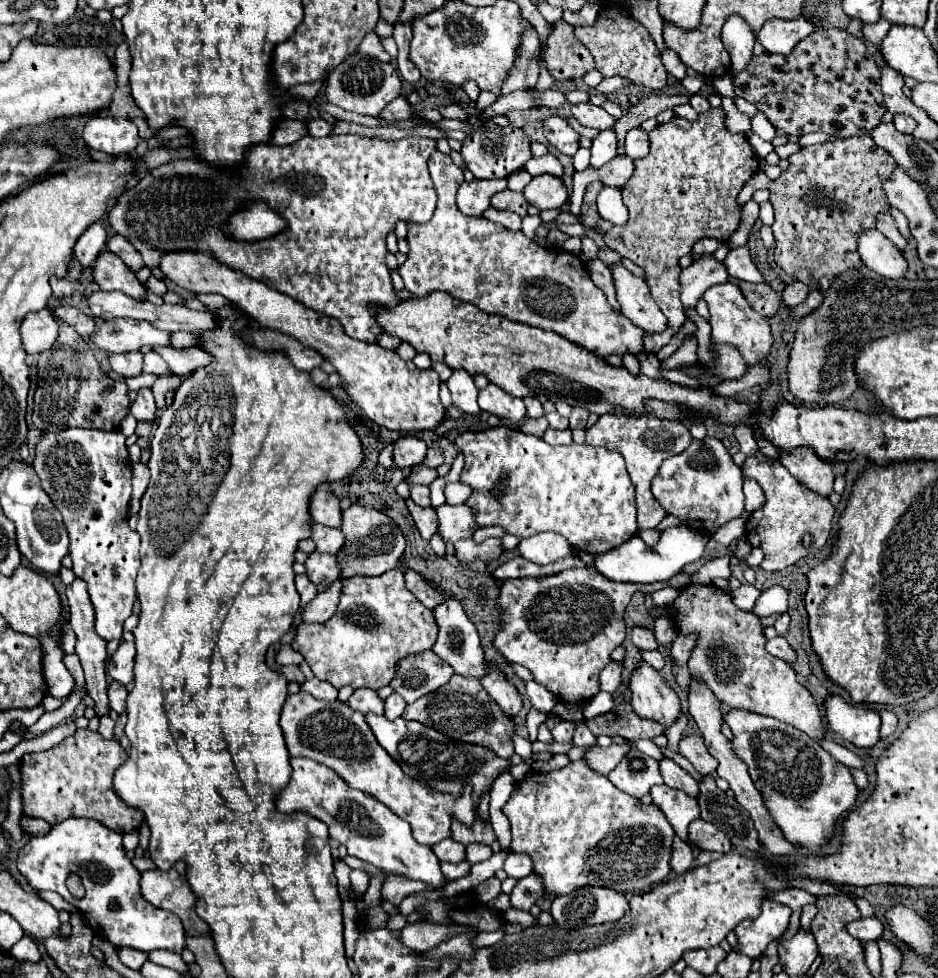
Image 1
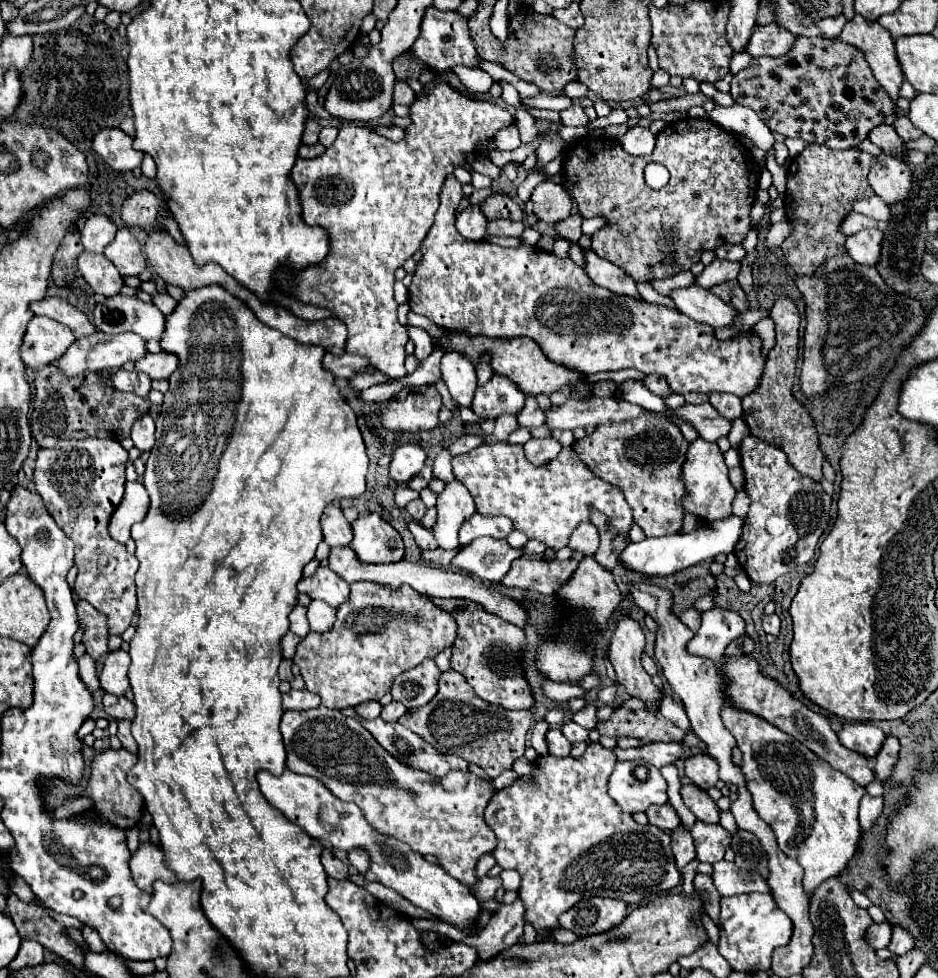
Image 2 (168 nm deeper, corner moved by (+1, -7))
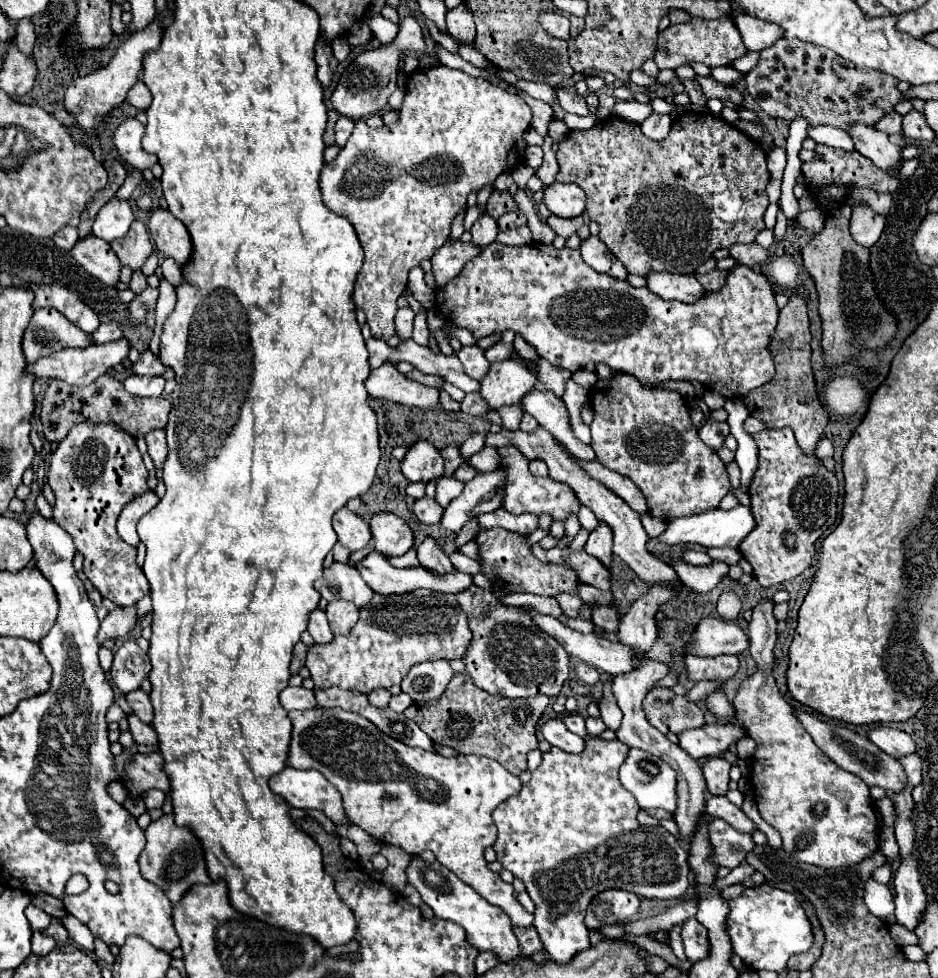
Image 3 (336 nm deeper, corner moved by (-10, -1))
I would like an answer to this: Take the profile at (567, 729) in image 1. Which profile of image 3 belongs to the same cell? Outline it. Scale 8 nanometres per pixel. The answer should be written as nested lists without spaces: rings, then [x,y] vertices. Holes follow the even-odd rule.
[[[554,718],[554,720],[548,720],[544,726],[542,726],[542,736],[556,748],[564,750],[564,752],[570,752],[570,754],[580,754],[584,750],[584,738],[576,736],[574,732],[570,732],[564,722],[560,718]]]

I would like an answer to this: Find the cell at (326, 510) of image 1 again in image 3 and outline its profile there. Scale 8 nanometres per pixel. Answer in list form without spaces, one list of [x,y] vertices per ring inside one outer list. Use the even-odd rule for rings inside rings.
[[[346,506],[334,514],[332,522],[334,522],[334,532],[338,534],[338,542],[342,542],[352,552],[364,548],[372,538],[368,522],[364,522],[358,514],[350,512]]]

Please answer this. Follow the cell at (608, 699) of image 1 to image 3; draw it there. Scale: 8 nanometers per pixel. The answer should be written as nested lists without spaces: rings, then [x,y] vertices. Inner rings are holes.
[[[588,716],[588,718],[586,718],[586,730],[588,730],[588,736],[598,736],[598,734],[602,734],[602,732],[606,730],[606,726],[604,726],[602,718],[592,718],[592,716]]]

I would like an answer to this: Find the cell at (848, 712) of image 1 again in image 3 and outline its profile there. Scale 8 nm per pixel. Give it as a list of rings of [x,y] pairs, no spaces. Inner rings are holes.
[[[876,726],[876,728],[868,730],[868,740],[894,758],[900,758],[900,756],[916,750],[912,738],[906,732],[892,728],[892,726]]]

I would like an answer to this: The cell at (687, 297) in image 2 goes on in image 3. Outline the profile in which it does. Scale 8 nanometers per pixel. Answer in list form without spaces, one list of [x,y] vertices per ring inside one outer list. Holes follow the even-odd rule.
[[[650,272],[646,278],[648,278],[648,288],[664,300],[680,300],[686,304],[694,304],[708,294],[694,274]]]

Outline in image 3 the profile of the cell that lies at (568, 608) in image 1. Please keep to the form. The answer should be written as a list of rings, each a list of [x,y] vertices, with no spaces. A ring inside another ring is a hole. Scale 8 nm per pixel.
[[[600,522],[600,526],[590,534],[584,550],[588,554],[596,556],[604,564],[604,568],[610,570],[612,558],[614,558],[614,552],[612,552],[612,530]]]

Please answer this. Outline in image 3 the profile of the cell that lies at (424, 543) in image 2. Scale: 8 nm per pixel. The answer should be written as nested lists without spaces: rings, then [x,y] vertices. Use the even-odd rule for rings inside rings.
[[[426,536],[420,542],[420,546],[418,546],[418,560],[426,568],[432,568],[432,572],[450,572],[452,570],[450,558],[446,556],[444,548],[438,544],[438,540],[434,536]]]

